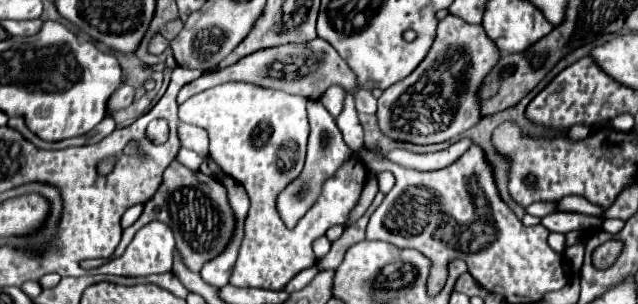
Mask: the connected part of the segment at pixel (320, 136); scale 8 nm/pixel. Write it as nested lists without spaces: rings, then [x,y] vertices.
[[[309,101],[307,103],[307,111],[309,111],[309,125],[311,125],[311,135],[309,135],[309,145],[307,145],[307,159],[305,159],[305,167],[299,175],[299,179],[291,181],[279,195],[277,195],[277,211],[279,217],[283,219],[283,223],[291,229],[297,225],[297,221],[315,205],[315,201],[319,199],[321,191],[323,191],[323,183],[327,179],[331,179],[341,165],[353,155],[353,151],[347,147],[347,143],[343,141],[343,135],[333,119],[333,115],[319,103],[319,101]]]

